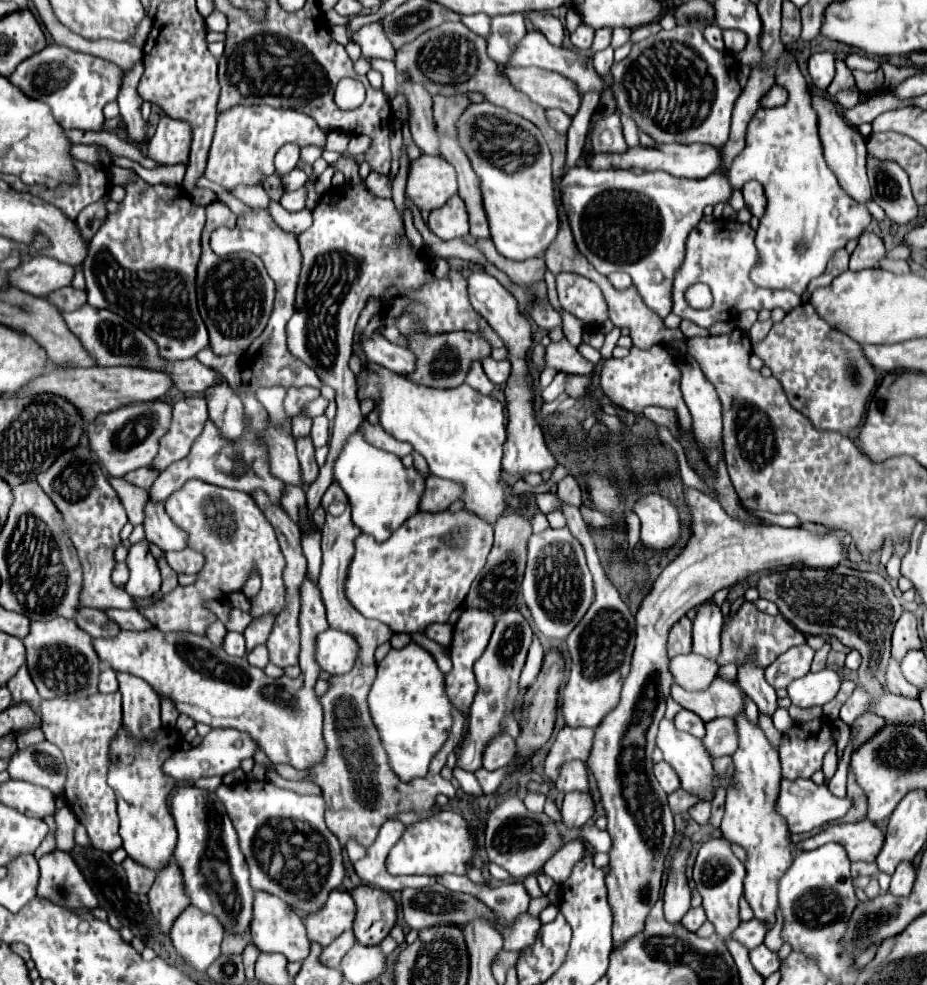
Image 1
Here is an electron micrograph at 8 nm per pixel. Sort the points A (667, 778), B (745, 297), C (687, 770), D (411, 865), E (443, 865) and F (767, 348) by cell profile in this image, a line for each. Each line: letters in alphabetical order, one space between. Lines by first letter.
A
B
C
D E
F

